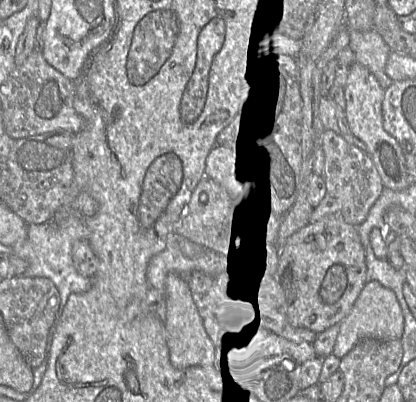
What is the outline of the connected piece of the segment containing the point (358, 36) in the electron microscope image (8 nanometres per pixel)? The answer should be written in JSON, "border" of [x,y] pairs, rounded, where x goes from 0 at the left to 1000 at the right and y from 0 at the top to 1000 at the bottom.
{"border":[[[839,75],[841,102],[837,119],[846,124],[856,154],[880,167],[928,224],[945,206],[925,179],[928,157],[940,122],[921,95],[899,75],[865,80]]]}

